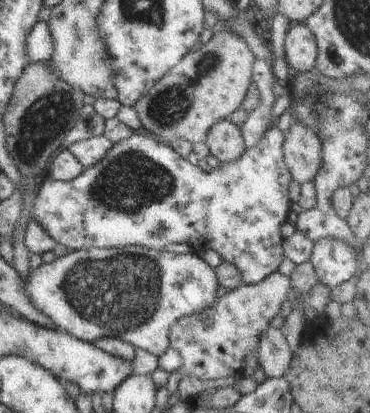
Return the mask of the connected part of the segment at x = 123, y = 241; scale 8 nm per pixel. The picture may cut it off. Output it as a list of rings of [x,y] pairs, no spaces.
[[[273,126],[267,129],[259,139],[257,145],[246,148],[243,155],[231,163],[220,164],[214,170],[205,171],[198,165],[193,165],[189,160],[181,157],[166,141],[156,139],[146,132],[135,132],[133,137],[113,144],[113,149],[107,151],[107,155],[97,162],[95,167],[85,168],[85,171],[71,181],[57,181],[53,178],[42,179],[36,190],[35,201],[31,210],[31,216],[59,245],[67,247],[69,253],[89,248],[116,248],[125,246],[141,246],[152,250],[164,250],[167,245],[173,243],[185,243],[190,245],[196,252],[212,250],[217,252],[223,262],[233,264],[242,273],[243,284],[256,284],[277,272],[285,255],[283,253],[283,238],[281,237],[281,226],[287,222],[292,201],[289,200],[288,187],[293,180],[284,162],[282,145],[284,135],[279,128]]]

